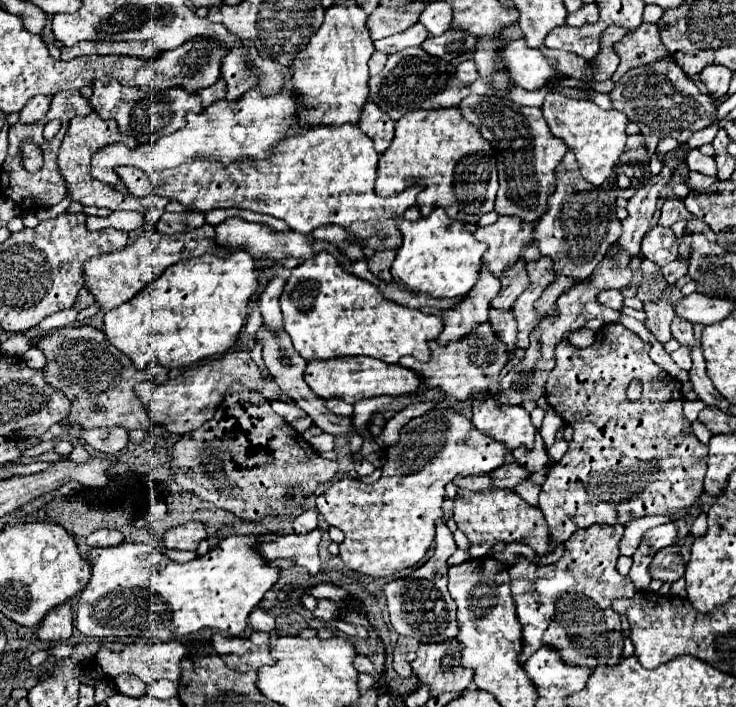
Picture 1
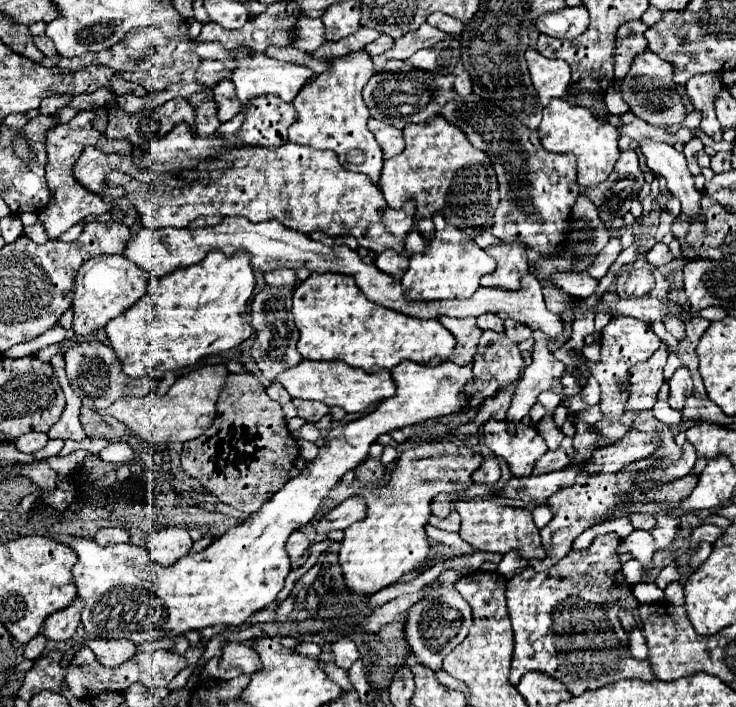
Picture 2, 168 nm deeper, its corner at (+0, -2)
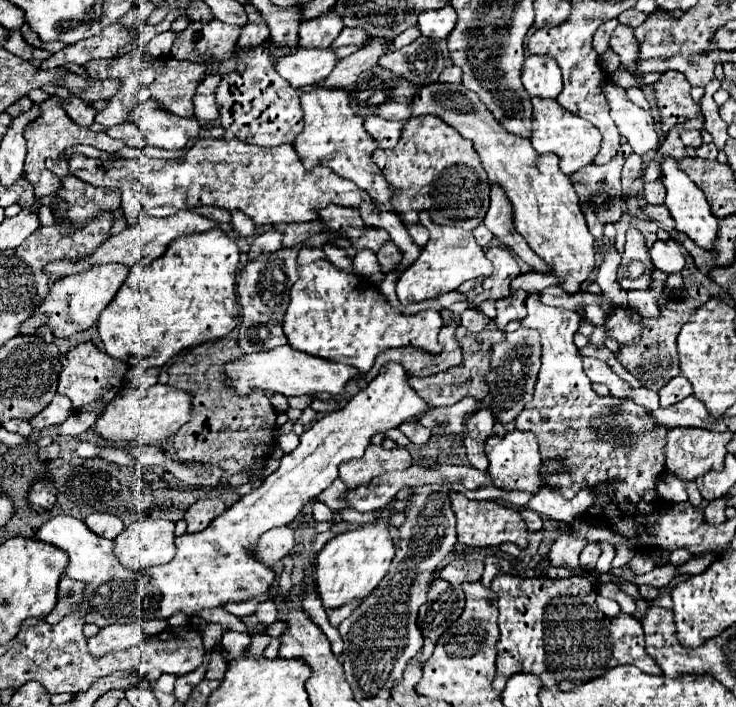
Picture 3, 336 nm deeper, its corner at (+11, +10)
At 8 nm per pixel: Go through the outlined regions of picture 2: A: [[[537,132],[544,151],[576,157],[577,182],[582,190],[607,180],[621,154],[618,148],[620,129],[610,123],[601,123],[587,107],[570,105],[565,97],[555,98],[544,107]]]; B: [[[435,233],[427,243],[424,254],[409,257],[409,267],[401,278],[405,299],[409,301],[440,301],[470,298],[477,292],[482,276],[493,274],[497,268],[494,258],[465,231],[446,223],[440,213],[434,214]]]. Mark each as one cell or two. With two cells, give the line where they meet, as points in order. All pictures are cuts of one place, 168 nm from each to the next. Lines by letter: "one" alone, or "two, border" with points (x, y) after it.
A: one
B: one

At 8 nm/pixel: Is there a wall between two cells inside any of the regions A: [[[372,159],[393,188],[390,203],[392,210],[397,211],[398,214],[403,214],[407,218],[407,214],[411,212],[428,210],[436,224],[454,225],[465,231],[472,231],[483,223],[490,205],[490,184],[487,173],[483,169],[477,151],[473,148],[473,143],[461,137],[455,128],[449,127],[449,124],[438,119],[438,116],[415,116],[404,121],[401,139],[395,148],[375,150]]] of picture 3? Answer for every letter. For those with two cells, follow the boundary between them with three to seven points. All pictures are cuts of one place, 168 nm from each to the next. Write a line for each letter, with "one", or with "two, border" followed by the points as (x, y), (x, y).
A: one

